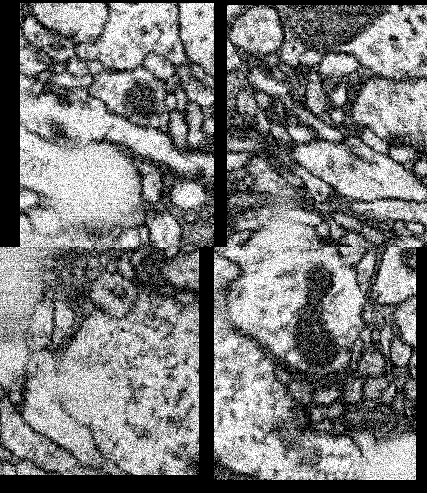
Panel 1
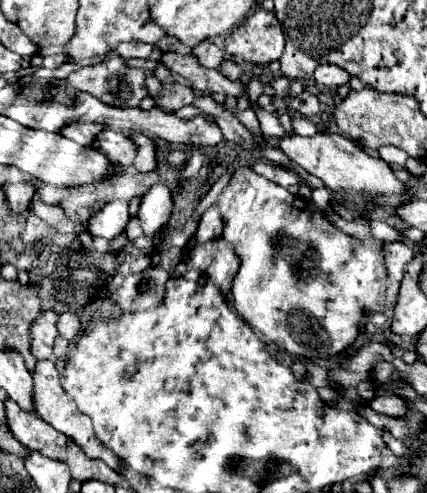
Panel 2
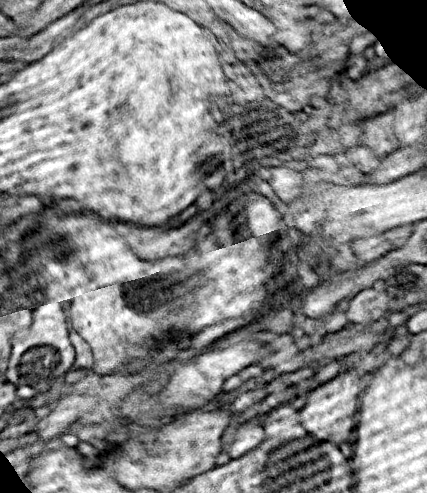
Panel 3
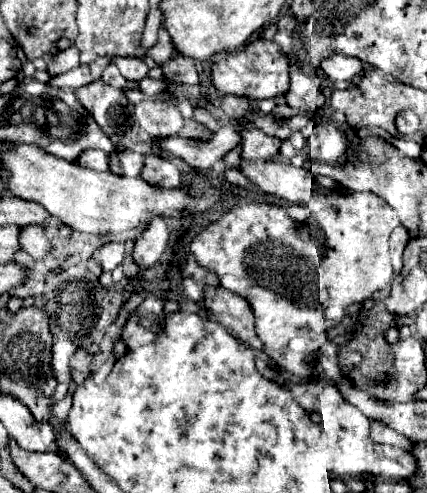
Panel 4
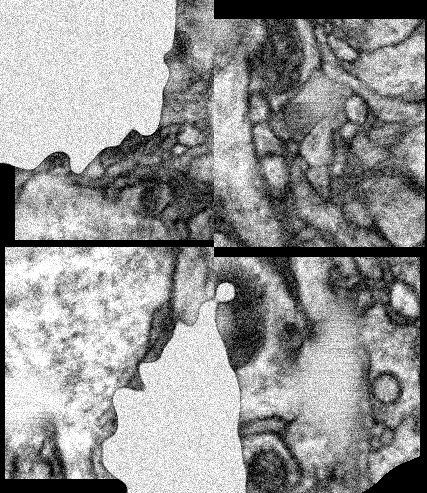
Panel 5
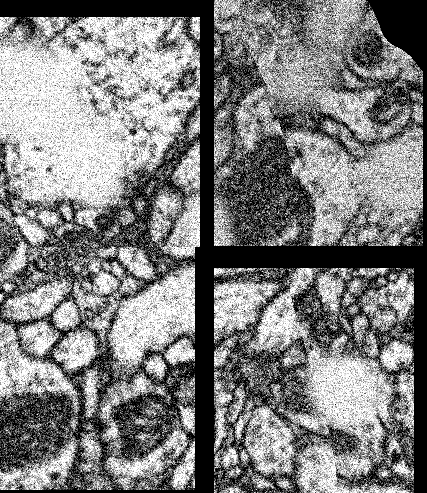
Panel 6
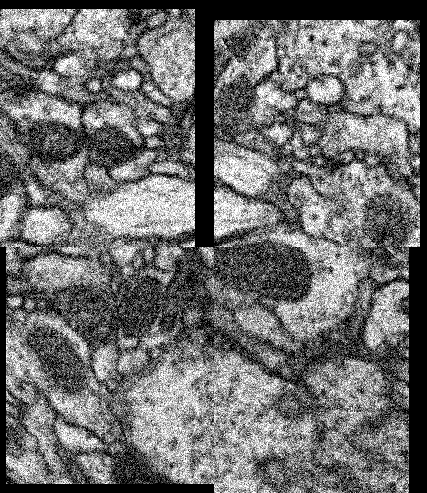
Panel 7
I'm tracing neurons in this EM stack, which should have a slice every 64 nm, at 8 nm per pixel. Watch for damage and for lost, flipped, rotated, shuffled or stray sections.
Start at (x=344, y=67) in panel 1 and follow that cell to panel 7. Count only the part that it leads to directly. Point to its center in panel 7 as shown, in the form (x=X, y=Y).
(x=327, y=91)

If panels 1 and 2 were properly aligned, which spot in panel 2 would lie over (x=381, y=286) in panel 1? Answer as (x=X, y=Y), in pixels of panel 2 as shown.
(x=401, y=318)

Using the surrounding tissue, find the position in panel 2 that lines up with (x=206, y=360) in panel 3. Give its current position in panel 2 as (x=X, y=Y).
(x=306, y=163)

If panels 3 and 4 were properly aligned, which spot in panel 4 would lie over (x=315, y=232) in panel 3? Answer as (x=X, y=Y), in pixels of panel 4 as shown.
(x=155, y=211)

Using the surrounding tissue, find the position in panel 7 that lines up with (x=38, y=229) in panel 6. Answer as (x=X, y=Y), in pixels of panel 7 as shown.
(x=106, y=357)

